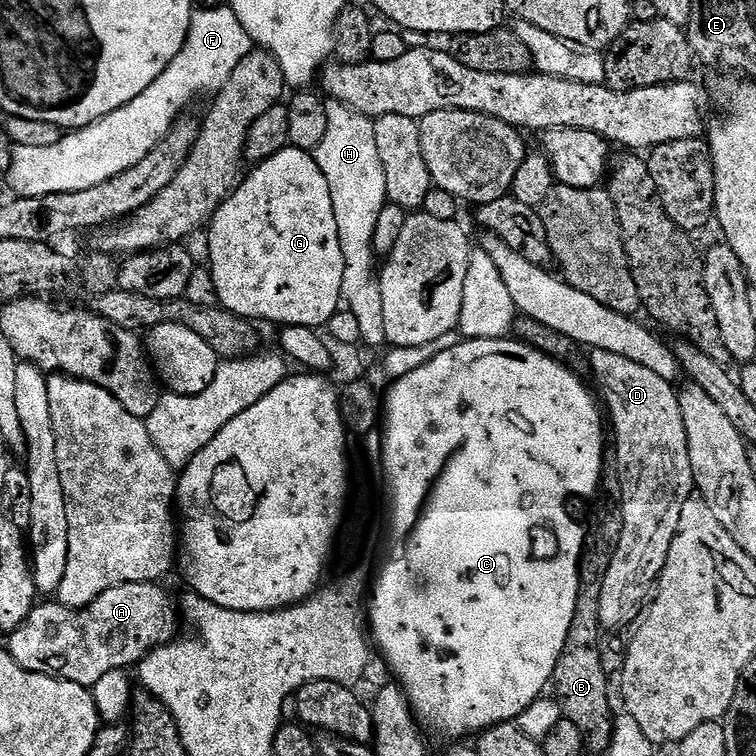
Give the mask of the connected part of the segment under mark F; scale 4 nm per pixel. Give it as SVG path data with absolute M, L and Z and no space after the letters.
M231 7L204 8L193 15L190 30L182 50L166 66L166 70L153 84L146 86L138 98L126 102L118 110L106 114L98 122L85 128L77 128L61 135L54 146L26 146L13 151L12 165L8 168L8 180L17 197L62 194L70 190L86 190L130 170L172 128L172 124L199 96L215 94L228 81L238 62L254 51L250 34L238 22Z

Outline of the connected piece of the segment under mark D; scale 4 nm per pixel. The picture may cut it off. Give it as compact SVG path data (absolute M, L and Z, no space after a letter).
M595 350L591 356L592 368L604 383L603 403L606 408L608 403L610 424L616 427L616 440L620 443L616 448L621 488L618 507L624 517L612 565L606 570L606 582L602 582L598 618L601 629L620 630L623 624L641 615L660 579L666 554L670 554L670 542L674 542L678 530L682 506L694 495L694 474L677 389L658 378L654 370L630 362L630 358L618 358L618 354L606 350Z

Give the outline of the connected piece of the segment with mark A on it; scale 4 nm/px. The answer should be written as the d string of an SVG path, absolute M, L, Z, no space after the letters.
M156 582L114 586L84 608L67 608L59 602L37 603L22 626L7 637L8 653L18 666L34 674L78 683L90 690L102 674L131 669L131 664L139 665L153 648L172 643L177 635L178 608L160 587Z

